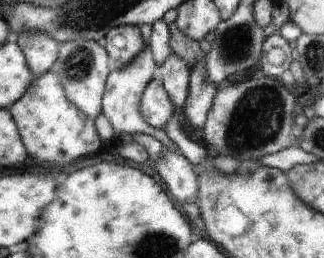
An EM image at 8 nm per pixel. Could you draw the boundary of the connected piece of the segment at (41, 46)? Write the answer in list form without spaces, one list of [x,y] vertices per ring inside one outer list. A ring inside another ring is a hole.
[[[23,30],[17,35],[16,42],[21,46],[21,52],[24,52],[35,76],[43,76],[55,66],[57,42],[53,37],[35,30]]]

